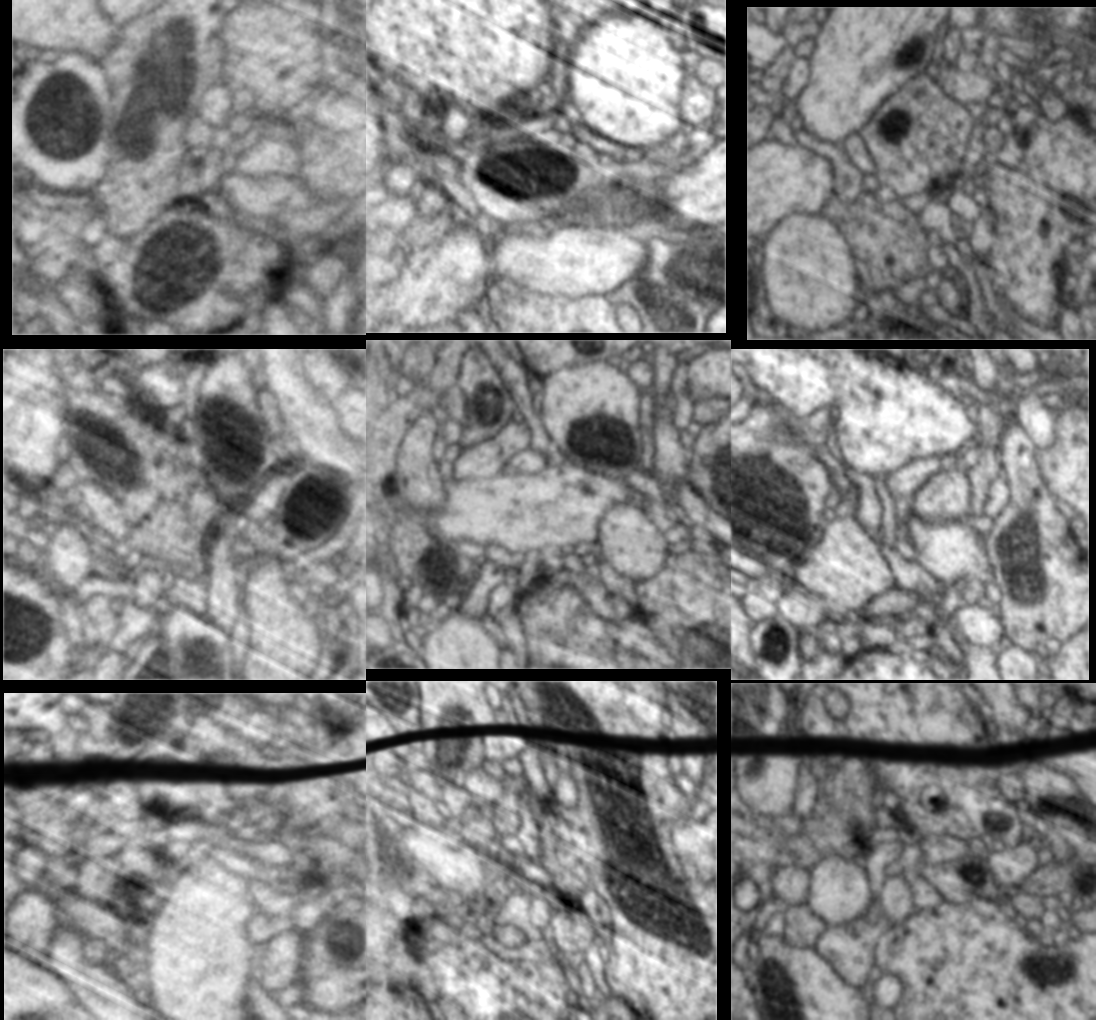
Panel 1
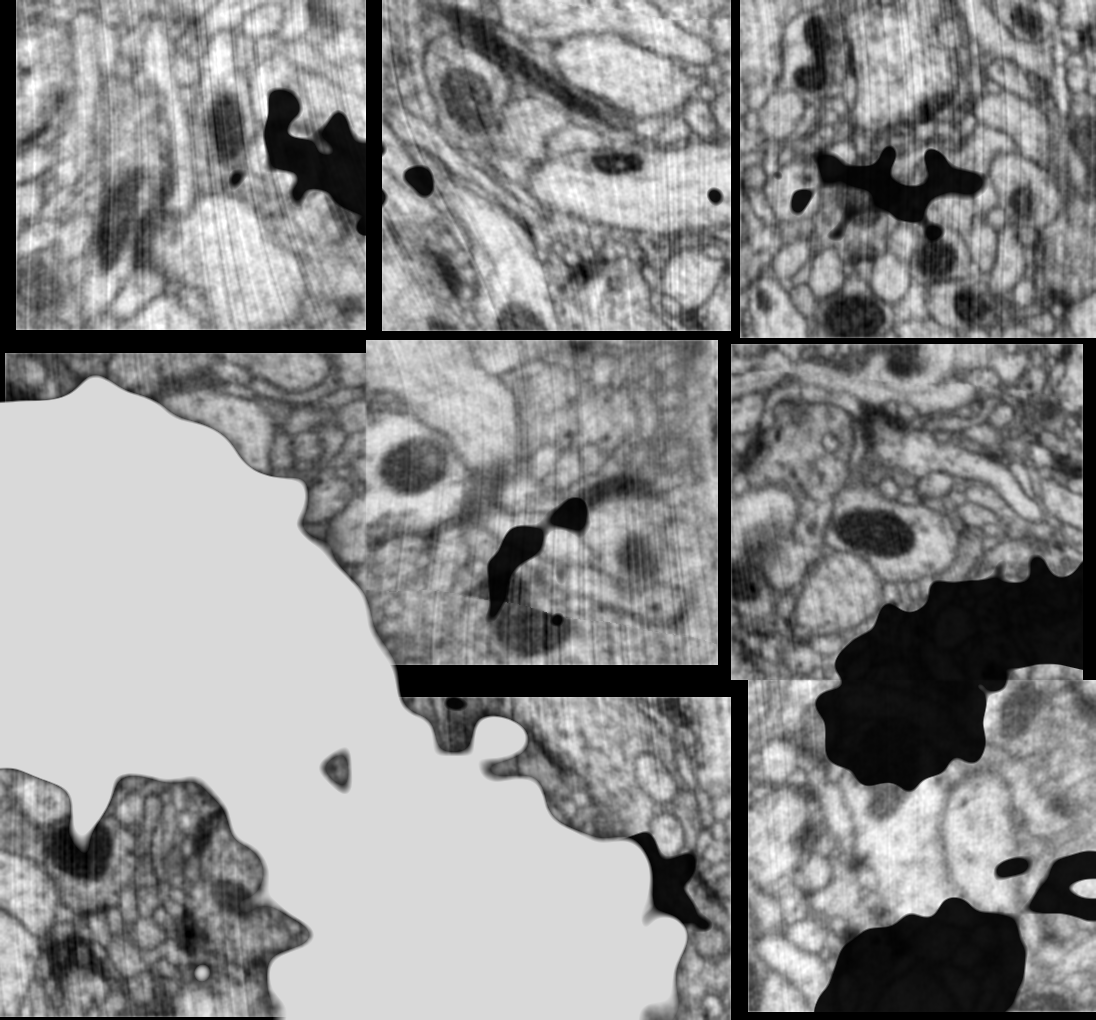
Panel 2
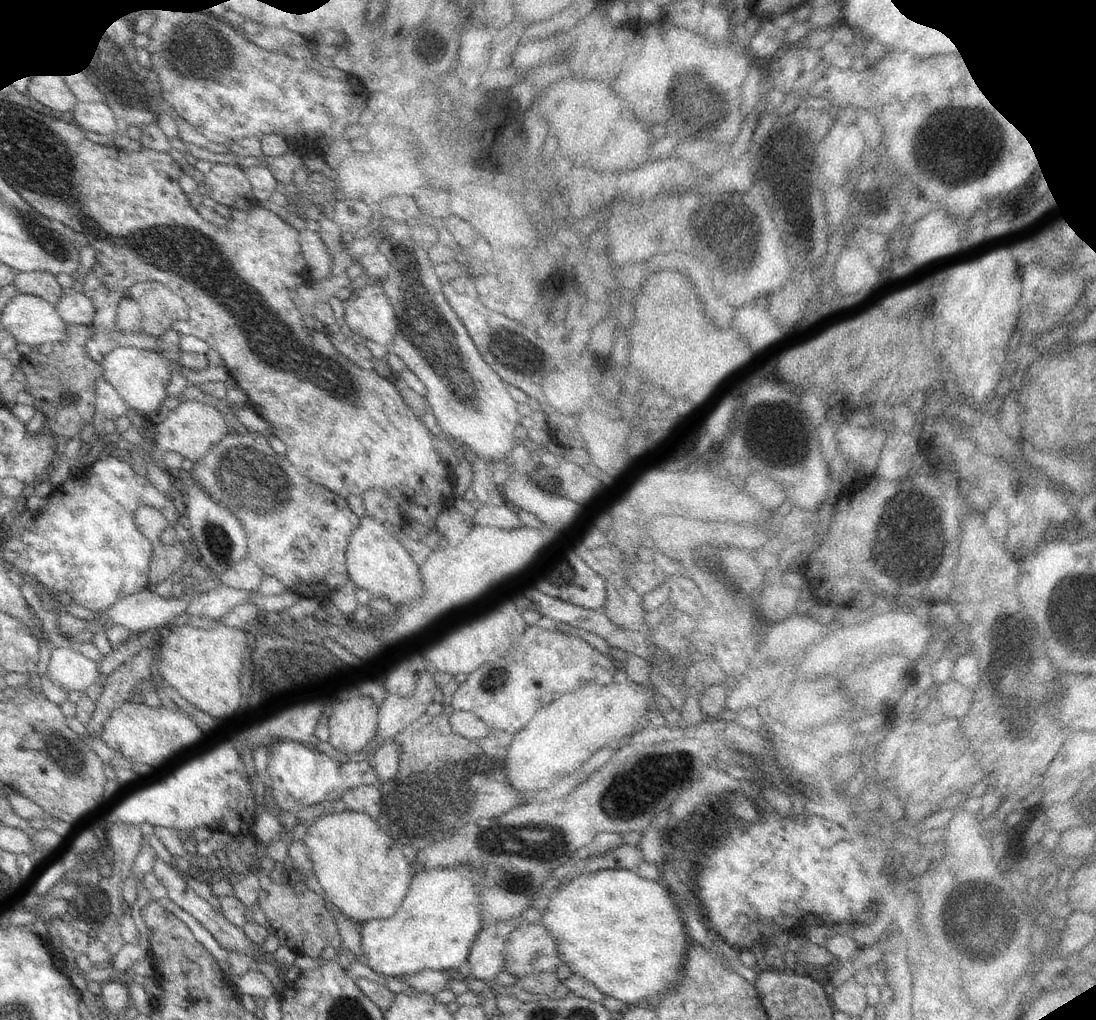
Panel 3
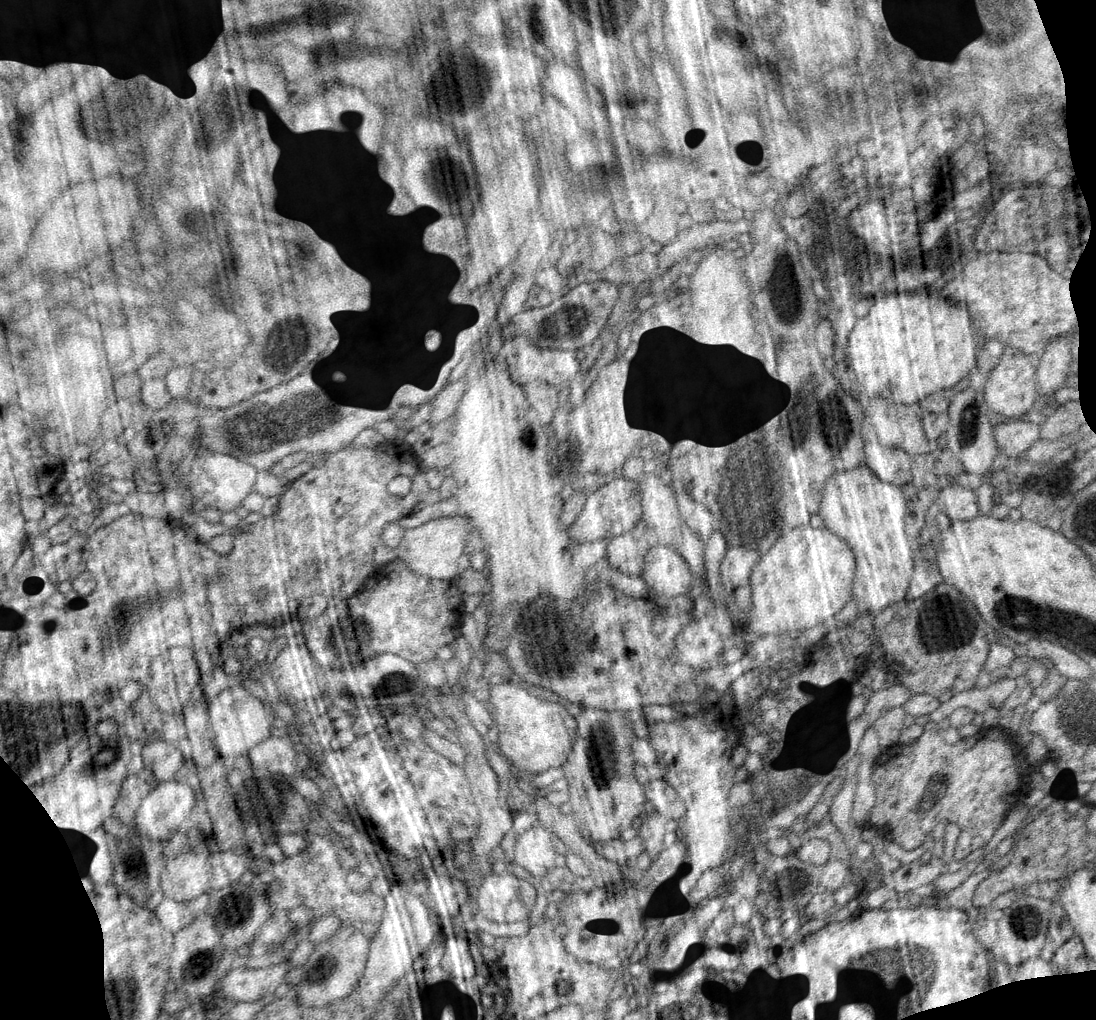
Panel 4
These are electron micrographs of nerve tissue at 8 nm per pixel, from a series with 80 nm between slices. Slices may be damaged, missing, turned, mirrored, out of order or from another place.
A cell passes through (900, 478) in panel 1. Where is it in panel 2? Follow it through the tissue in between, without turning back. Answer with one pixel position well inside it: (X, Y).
(937, 485)

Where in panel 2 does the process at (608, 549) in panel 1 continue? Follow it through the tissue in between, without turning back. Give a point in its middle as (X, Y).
(691, 277)

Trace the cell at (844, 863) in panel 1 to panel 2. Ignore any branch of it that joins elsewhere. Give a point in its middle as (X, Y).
(826, 276)

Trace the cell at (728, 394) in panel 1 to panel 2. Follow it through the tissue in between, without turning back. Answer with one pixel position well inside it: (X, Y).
(745, 415)

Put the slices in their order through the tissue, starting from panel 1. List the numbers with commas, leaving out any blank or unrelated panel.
1, 3, 4, 2

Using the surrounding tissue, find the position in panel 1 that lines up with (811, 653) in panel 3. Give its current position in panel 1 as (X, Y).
(324, 206)

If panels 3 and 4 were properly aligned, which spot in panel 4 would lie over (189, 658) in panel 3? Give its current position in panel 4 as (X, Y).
(526, 747)

